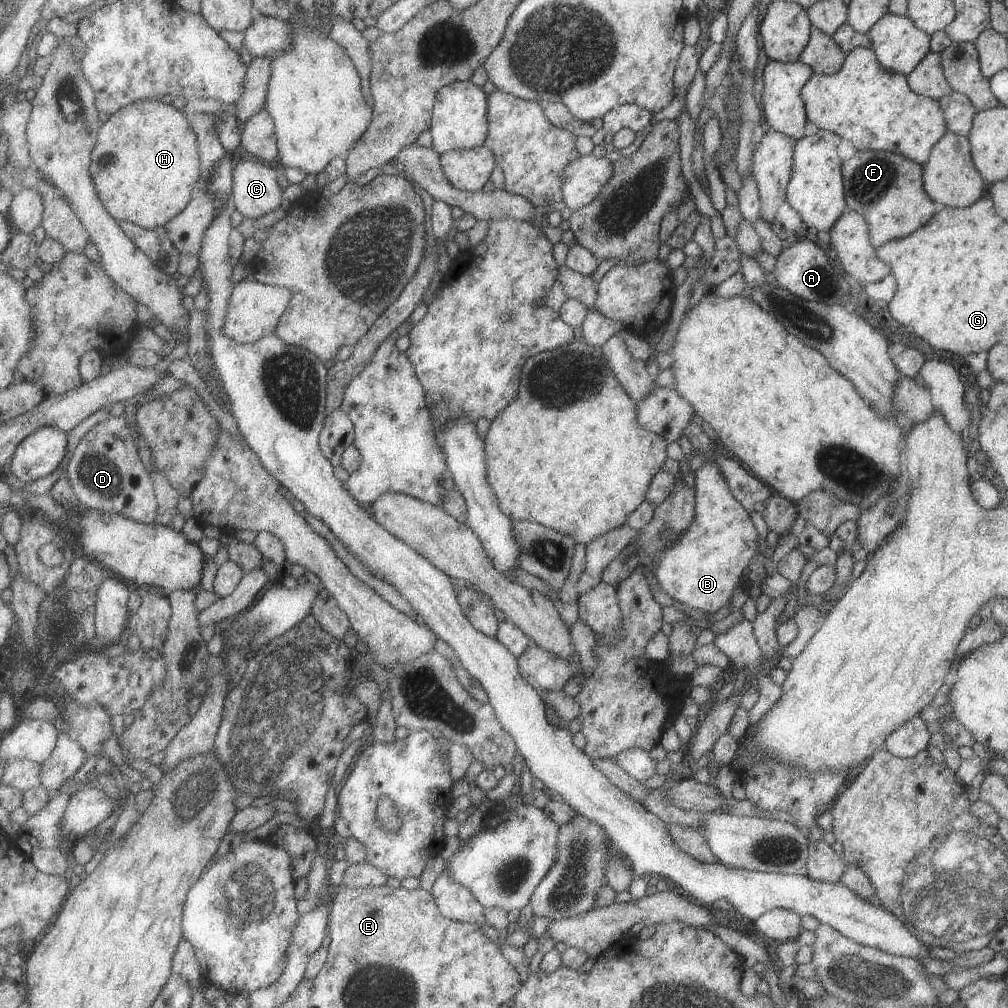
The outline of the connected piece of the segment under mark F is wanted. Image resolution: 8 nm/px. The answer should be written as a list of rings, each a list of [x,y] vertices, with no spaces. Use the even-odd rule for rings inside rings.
[[[855,151],[848,160],[841,162],[844,201],[847,208],[858,212],[867,223],[869,244],[876,249],[884,242],[903,238],[923,226],[942,206],[933,202],[922,188],[922,165],[902,154],[887,151]]]

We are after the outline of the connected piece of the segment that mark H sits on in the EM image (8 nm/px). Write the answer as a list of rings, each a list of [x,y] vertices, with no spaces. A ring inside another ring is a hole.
[[[147,97],[124,106],[100,128],[90,170],[113,218],[146,229],[165,226],[187,208],[201,178],[200,142],[191,118],[160,98]]]

